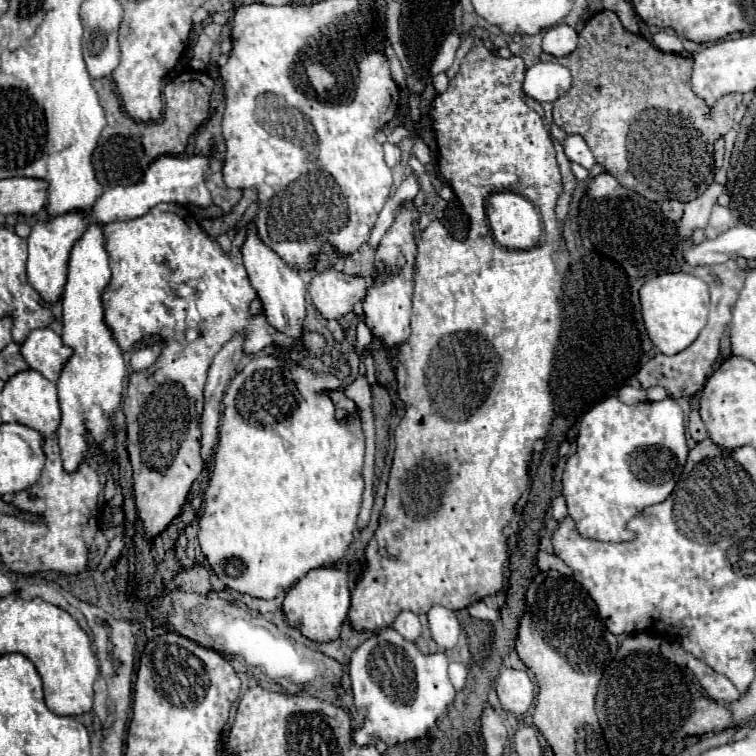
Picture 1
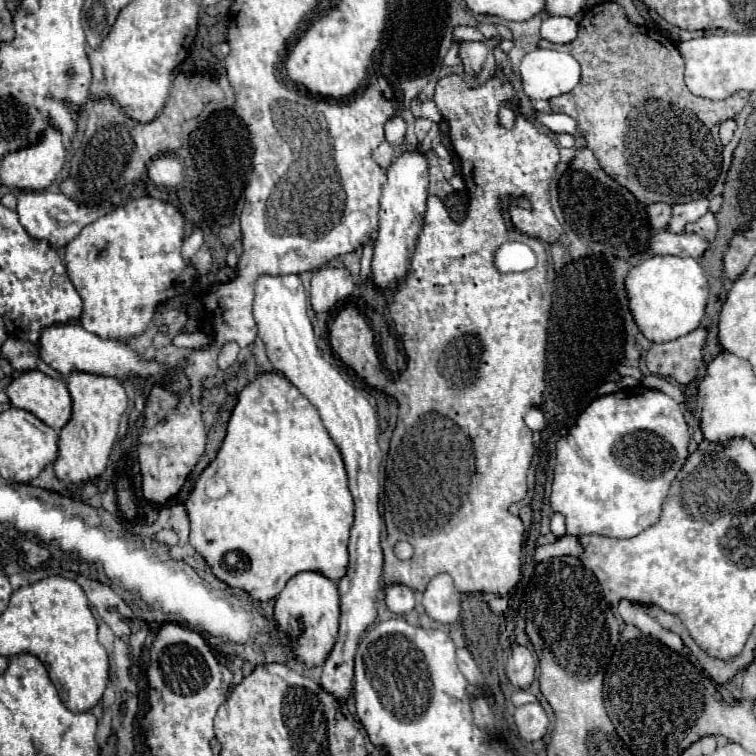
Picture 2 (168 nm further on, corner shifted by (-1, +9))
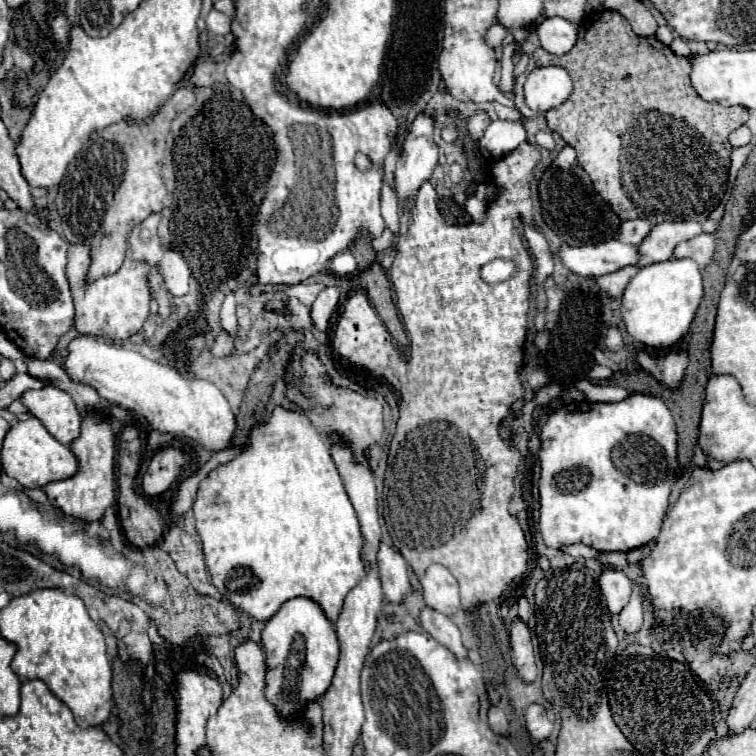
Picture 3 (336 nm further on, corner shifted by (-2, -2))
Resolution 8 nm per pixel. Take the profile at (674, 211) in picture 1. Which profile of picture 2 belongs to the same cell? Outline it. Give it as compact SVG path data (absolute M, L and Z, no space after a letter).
M651 204L647 206L647 218L651 230L661 230L671 220L671 206L669 204Z

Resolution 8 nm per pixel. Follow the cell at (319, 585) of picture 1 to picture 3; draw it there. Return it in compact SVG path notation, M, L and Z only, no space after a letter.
M288 599L280 611L266 621L262 647L270 667L270 671L266 671L266 699L282 711L282 717L292 719L296 713L302 713L302 707L306 707L310 699L318 699L330 687L340 647L334 623L314 599Z

